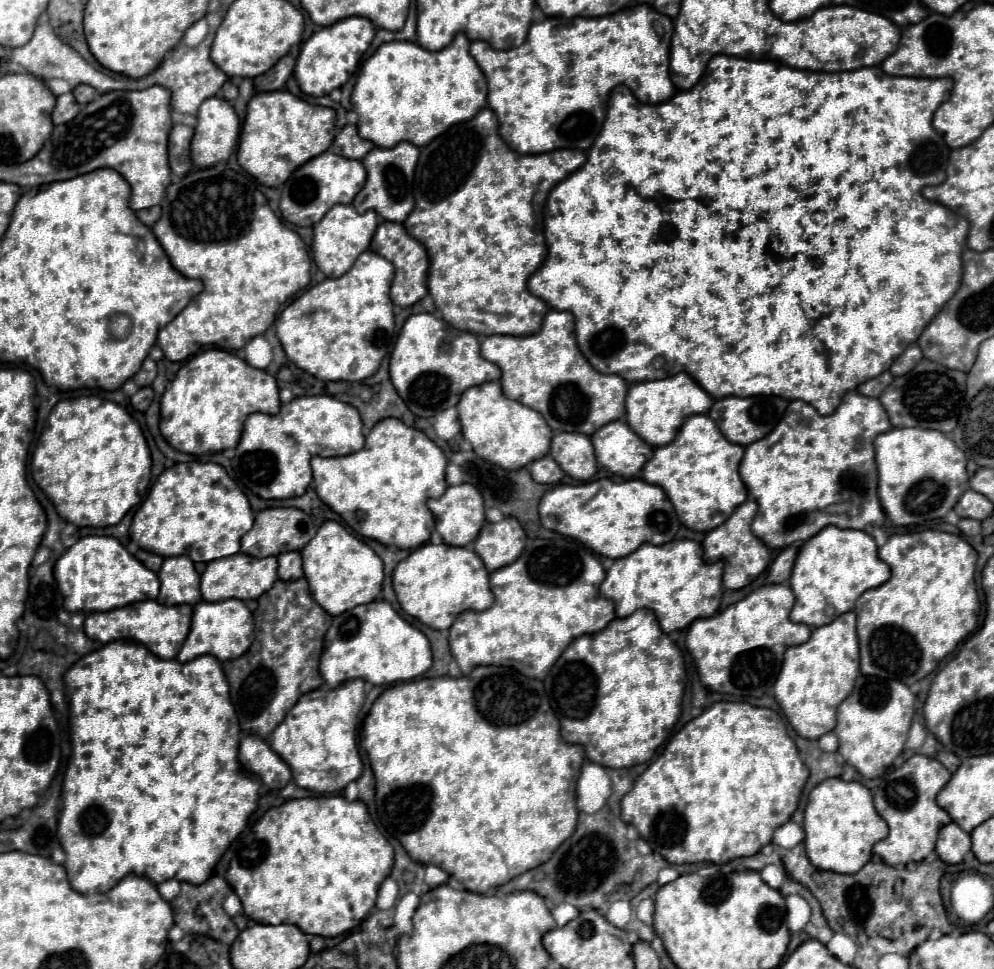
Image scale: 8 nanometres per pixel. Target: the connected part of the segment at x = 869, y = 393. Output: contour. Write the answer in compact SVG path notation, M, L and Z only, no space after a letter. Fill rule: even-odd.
M886 371L886 373L878 375L876 379L870 379L870 381L862 383L862 385L858 387L858 393L866 395L866 397L878 397L878 395L884 391L884 387L888 387L888 383L892 383L892 379L894 379L894 377Z

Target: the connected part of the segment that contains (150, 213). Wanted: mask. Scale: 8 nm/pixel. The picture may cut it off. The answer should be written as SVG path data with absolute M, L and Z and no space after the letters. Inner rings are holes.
M150 207L150 209L142 209L142 211L136 211L136 215L138 215L138 219L144 223L144 225L148 225L148 227L152 227L156 221L158 221L158 217L160 217L160 207Z

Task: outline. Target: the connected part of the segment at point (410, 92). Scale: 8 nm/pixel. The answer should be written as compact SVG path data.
M460 33L442 51L428 51L418 43L410 41L390 41L382 43L372 57L368 57L360 71L352 91L352 109L358 113L358 135L372 141L378 147L394 147L400 141L414 143L416 147L428 145L436 135L444 133L448 127L472 119L480 107L486 107L486 79L476 61L470 57L470 39Z

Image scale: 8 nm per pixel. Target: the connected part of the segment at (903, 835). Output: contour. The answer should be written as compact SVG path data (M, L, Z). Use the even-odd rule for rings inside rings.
M926 755L910 757L902 767L890 771L882 783L872 789L874 807L878 815L888 823L888 837L874 845L874 853L888 865L906 865L910 861L922 861L934 851L938 831L944 823L950 823L950 815L936 805L936 795L948 783L948 769Z

